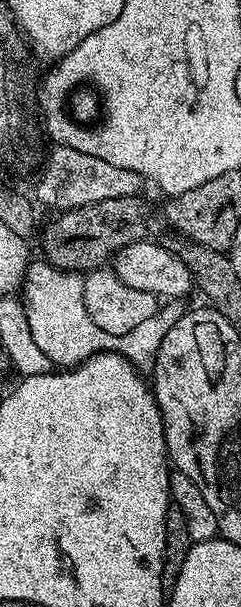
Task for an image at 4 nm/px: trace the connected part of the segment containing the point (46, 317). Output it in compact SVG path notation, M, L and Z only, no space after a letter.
M35 259L30 262L25 271L21 295L25 300L30 335L43 355L49 357L54 366L68 369L84 363L93 355L111 350L131 361L138 372L150 372L163 338L183 313L183 307L177 304L180 302L166 302L169 304L166 306L164 304L155 317L149 317L142 324L135 325L131 332L125 335L107 335L106 331L97 326L87 313L83 301L84 288L84 276L78 272L59 270L45 259L39 261Z

